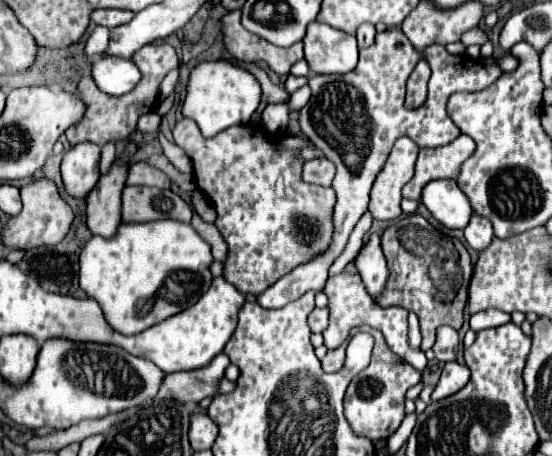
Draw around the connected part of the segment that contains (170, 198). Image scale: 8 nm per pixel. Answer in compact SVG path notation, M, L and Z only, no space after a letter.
M124 187L122 191L122 221L124 223L144 223L156 219L176 219L190 223L190 205L172 191L162 191L156 187Z

